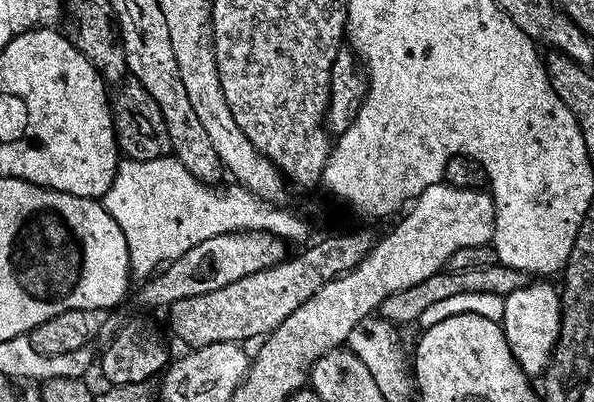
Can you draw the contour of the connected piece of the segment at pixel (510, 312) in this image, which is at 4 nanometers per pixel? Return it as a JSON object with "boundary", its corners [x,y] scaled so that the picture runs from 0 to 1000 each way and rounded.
{"boundary":[[[889,701],[848,741],[847,828],[865,891],[891,938],[909,935],[921,920],[943,833],[943,764],[946,736],[924,704]]]}

